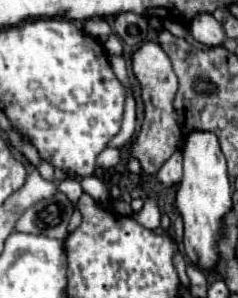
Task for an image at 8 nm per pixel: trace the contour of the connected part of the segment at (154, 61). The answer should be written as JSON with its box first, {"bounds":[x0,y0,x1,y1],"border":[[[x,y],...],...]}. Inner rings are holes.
{"bounds":[132,42,180,174],"border":[[[146,42],[134,52],[132,70],[142,86],[142,100],[144,100],[144,122],[138,140],[132,144],[132,154],[140,160],[144,172],[156,174],[164,166],[164,162],[178,150],[180,142],[180,128],[174,120],[174,110],[172,110],[172,100],[178,90],[178,78],[172,70],[168,54],[160,48],[160,44],[154,42]]]}

